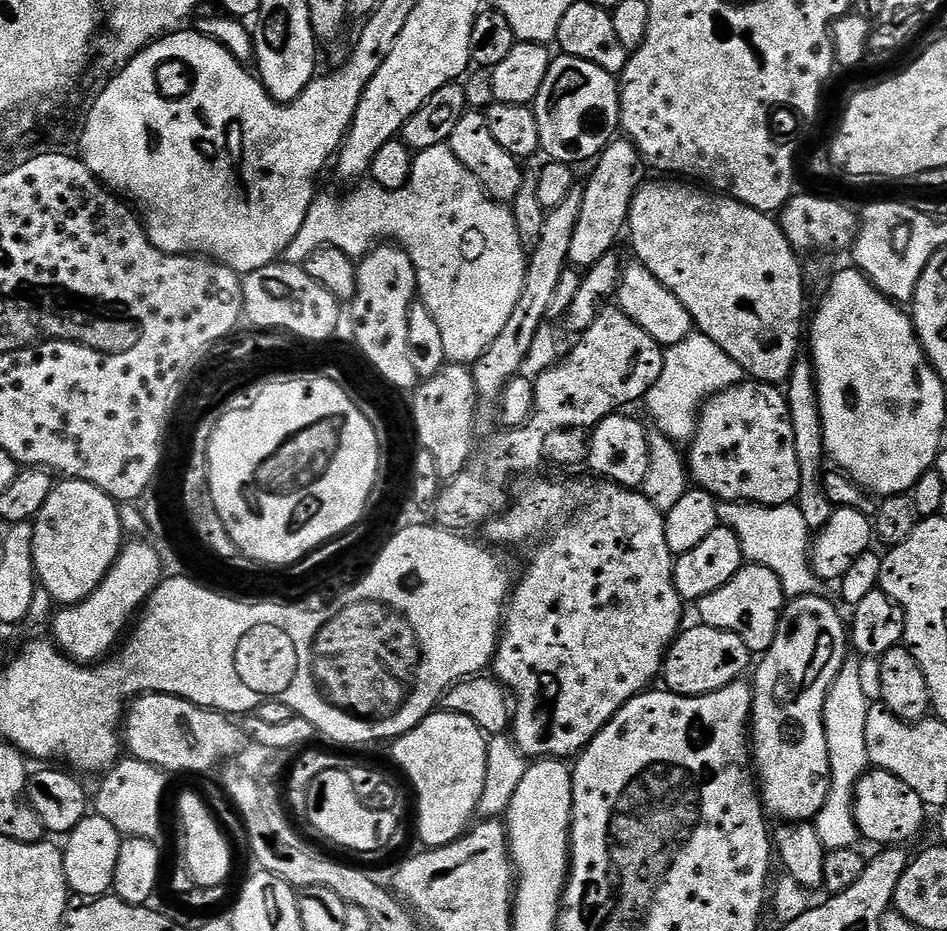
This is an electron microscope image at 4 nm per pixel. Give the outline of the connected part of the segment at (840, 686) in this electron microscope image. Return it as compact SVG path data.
M863 657L861 660L849 658L845 660L842 670L838 670L838 678L830 686L824 703L824 729L826 730L826 750L830 754L830 790L826 794L826 802L814 821L818 830L818 838L822 838L825 849L851 848L861 839L856 828L854 810L854 794L856 784L864 773L869 771L866 754L866 714L870 702L881 701L882 682L881 666L875 657Z

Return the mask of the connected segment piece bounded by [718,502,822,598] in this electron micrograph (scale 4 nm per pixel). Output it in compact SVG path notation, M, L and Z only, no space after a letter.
M720 502L718 514L723 527L732 528L738 534L738 542L742 546L745 561L750 564L761 564L774 574L778 574L778 582L782 582L785 597L814 596L821 591L822 582L814 574L810 559L810 530L806 526L806 518L802 518L802 510L795 503L779 504L767 508L764 504L745 504L743 502Z

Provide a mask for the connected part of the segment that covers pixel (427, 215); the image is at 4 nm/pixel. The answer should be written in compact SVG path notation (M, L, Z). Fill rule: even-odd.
M444 142L415 153L406 187L391 192L375 182L364 183L345 196L317 195L306 214L306 222L302 222L302 230L294 234L294 242L290 242L284 251L283 259L300 266L318 248L325 246L342 250L353 258L363 258L377 247L381 239L380 224L384 224L384 232L388 235L385 237L403 248L410 262L414 262L418 300L426 306L426 310L430 310L442 334L446 358L453 364L475 364L494 338L502 334L506 322L510 322L510 314L514 314L514 306L518 306L518 298L524 289L526 253L518 238L518 226L511 207L493 200L478 178L474 178L474 174L470 174L458 158L454 158L451 148Z

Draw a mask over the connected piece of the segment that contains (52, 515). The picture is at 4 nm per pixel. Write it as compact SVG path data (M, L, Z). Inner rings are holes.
M61 479L34 523L35 578L39 587L43 591L45 588L60 606L82 603L104 581L126 543L117 501L98 490L98 486L81 480Z

